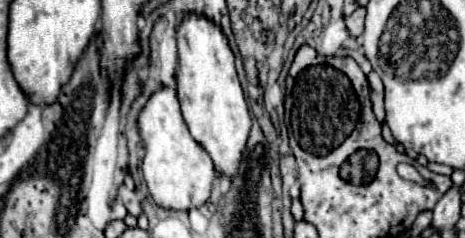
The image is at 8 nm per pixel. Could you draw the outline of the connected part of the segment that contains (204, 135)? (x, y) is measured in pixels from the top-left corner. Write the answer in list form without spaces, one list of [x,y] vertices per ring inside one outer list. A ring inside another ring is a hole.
[[[187,16],[177,30],[179,68],[177,96],[183,118],[197,144],[211,156],[219,176],[235,178],[235,168],[243,156],[243,148],[251,130],[251,116],[235,72],[235,56],[221,28],[203,16]]]

